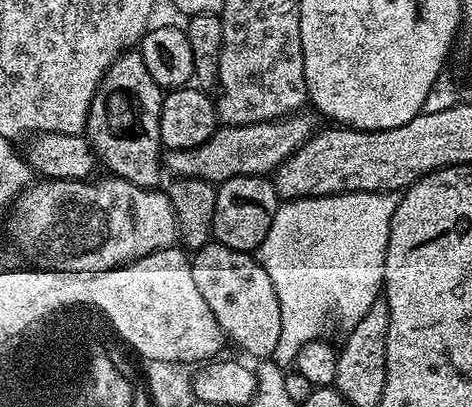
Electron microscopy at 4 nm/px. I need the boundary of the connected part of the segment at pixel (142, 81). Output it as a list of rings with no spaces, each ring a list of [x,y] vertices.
[[[129,48],[118,55],[114,64],[105,72],[88,109],[88,119],[82,134],[97,156],[99,165],[109,175],[140,186],[143,190],[159,187],[162,170],[160,144],[160,113],[165,91],[146,72],[139,49]]]

